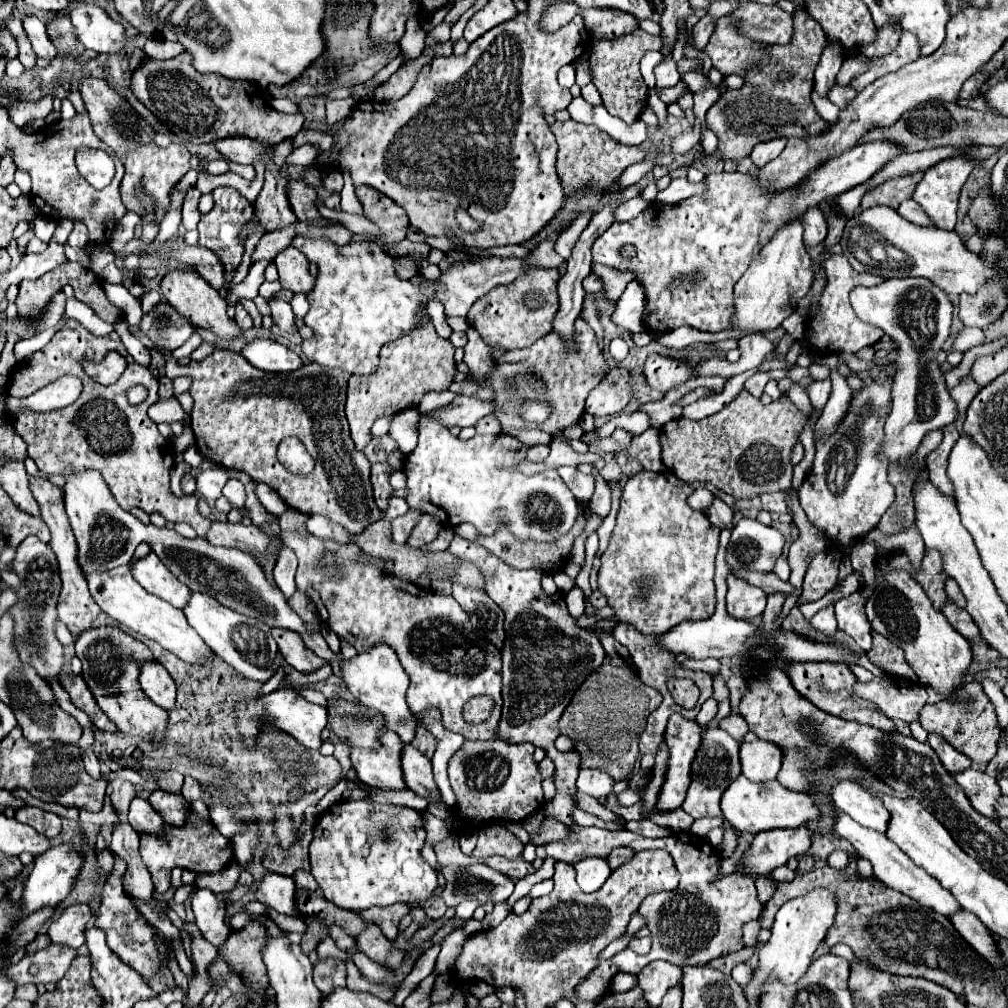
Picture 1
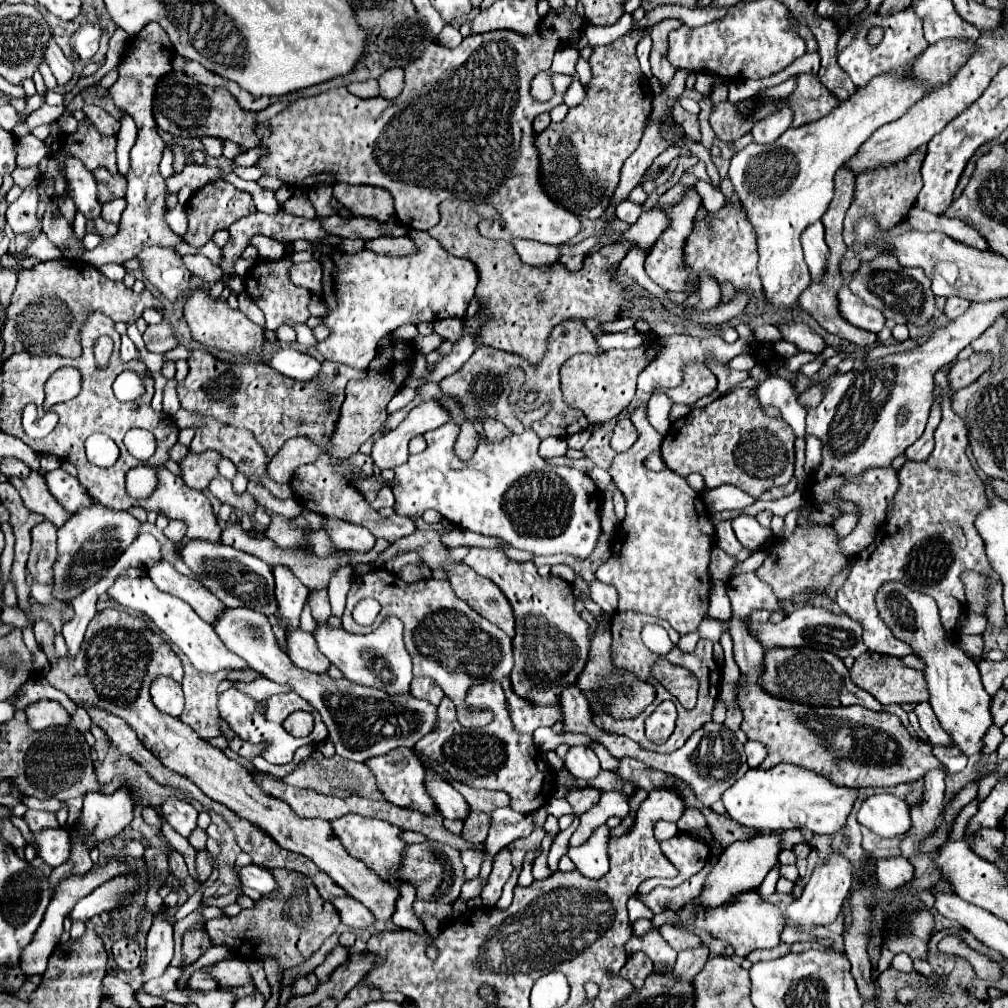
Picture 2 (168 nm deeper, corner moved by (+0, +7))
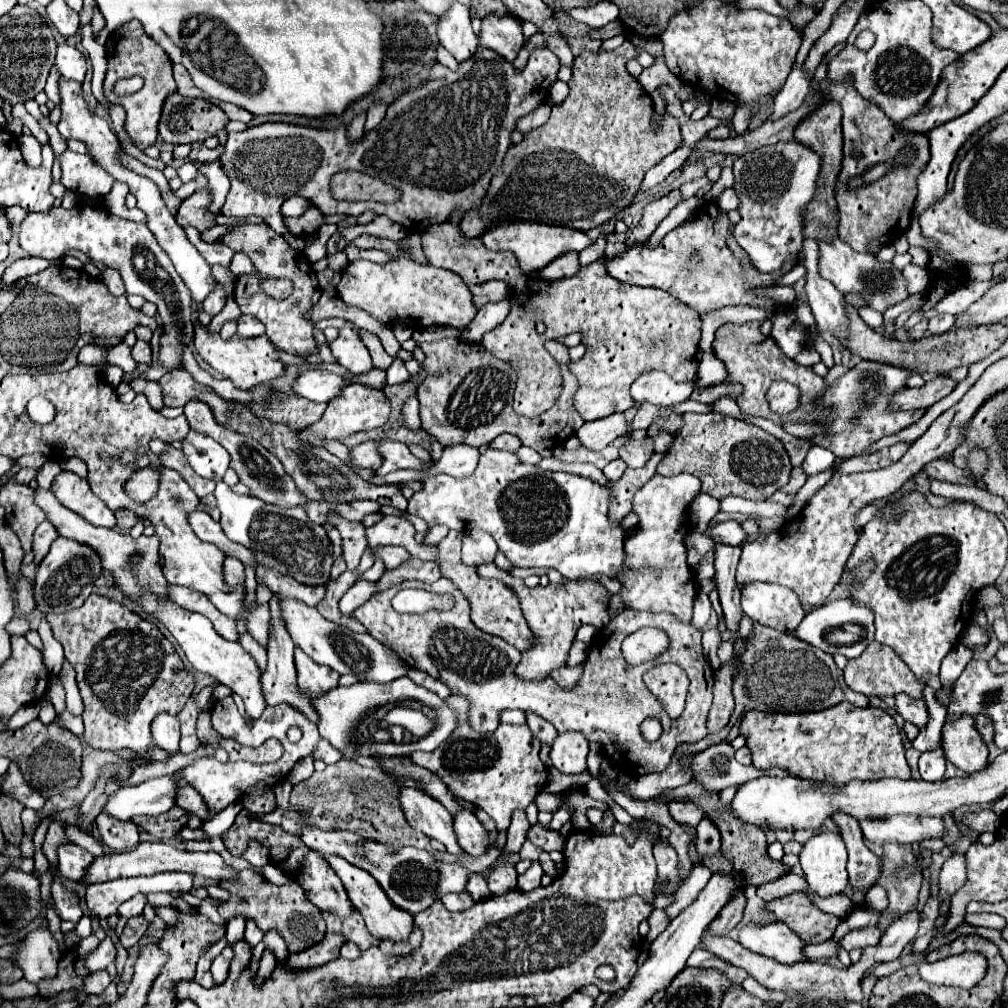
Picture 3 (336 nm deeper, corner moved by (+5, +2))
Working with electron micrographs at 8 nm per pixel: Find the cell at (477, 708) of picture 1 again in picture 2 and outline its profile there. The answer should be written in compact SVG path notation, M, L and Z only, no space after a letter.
M490 682L476 686L468 694L468 704L472 710L492 710L494 724L484 728L464 728L456 718L454 702L444 696L438 704L438 722L432 734L426 734L416 750L432 760L436 760L454 780L486 790L502 790L510 796L510 808L522 814L530 814L548 802L550 790L554 788L554 772L546 766L542 752L534 746L532 734L516 732L508 710L506 698L500 684Z

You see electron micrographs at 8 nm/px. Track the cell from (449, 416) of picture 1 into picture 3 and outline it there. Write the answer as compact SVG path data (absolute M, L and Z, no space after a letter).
M365 441L351 449L351 459L355 467L367 467L377 469L379 463L383 463L383 457L379 455L379 441Z

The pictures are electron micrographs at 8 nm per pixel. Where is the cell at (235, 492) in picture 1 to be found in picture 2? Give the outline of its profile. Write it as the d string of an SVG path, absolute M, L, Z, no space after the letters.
M222 456L218 460L218 474L224 476L224 478L228 478L228 480L232 480L236 476L236 466L232 464L232 460L228 460L228 458Z

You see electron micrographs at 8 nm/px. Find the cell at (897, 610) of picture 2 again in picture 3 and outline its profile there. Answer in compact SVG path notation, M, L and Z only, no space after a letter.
M957 715L943 723L945 757L959 769L975 773L987 765L987 745L975 731L973 715Z

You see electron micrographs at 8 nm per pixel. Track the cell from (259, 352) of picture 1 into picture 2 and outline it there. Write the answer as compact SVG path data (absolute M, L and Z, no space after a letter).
M282 348L278 350L272 360L270 366L274 370L278 370L280 374L300 380L300 382L310 382L318 378L320 372L320 362L308 354L302 354L294 348Z

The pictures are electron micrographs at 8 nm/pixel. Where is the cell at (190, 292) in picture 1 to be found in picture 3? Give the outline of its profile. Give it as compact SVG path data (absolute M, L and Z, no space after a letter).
M197 323L193 343L195 343L195 349L201 355L201 359L205 363L209 363L221 375L229 377L235 383L235 387L251 389L253 385L269 383L271 379L275 379L283 373L283 363L275 355L275 347L265 335L255 337L255 339L243 339L241 335L233 335L231 339L223 339L219 333L213 333L209 329L209 325Z

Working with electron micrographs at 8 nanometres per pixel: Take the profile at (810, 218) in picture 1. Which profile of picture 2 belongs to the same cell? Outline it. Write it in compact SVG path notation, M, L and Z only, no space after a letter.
M814 222L804 230L802 234L802 248L806 256L806 264L810 268L810 278L812 282L820 282L826 274L826 264L828 264L828 246L824 242L824 226L822 222Z

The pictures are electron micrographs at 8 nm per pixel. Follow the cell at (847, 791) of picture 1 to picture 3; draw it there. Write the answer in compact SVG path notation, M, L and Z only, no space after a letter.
M893 815L891 819L861 819L863 837L871 843L921 843L925 839L943 837L943 821L939 817Z

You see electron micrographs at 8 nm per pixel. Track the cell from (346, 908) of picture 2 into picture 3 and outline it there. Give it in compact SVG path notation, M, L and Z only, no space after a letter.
M309 851L309 855L305 857L303 875L305 879L299 885L313 905L317 905L321 911L333 913L339 919L347 919L353 915L353 905L347 899L341 879L315 851Z

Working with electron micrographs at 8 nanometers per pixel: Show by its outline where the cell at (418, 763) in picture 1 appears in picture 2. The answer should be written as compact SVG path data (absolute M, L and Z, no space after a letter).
M426 772L426 786L428 786L428 794L438 804L438 808L440 808L444 818L448 818L448 820L462 820L462 822L468 818L470 806L460 796L460 792L456 792L450 786L450 782L444 782L438 774Z

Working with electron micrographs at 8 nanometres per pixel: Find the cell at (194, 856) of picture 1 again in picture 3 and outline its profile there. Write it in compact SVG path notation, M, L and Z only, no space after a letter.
M137 915L137 917L131 917L129 921L127 921L127 925L125 925L125 929L123 929L123 933L121 933L121 937L119 937L119 941L121 941L121 945L123 947L133 947L133 945L137 945L137 941L147 933L147 929L149 929L149 923L145 921L145 917L143 915Z

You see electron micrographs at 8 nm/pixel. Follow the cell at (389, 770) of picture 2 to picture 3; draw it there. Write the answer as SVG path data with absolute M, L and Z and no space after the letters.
M403 785L403 789L399 789L399 803L413 829L441 841L451 853L463 853L453 833L451 813L437 799L431 799L431 795L417 785Z

